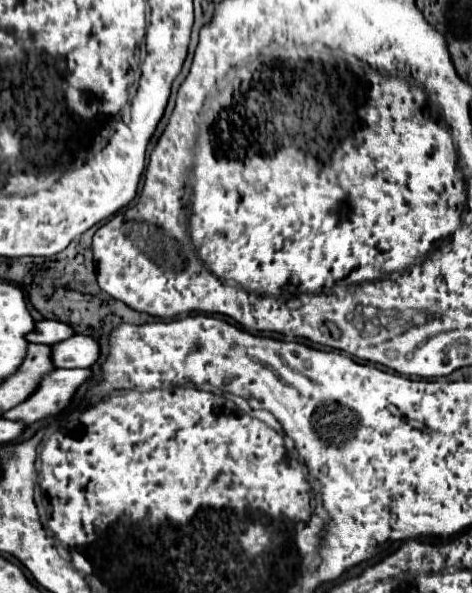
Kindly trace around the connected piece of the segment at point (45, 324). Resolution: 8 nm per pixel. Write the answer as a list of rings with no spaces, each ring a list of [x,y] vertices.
[[[40,321],[36,323],[36,329],[28,335],[30,343],[44,343],[44,345],[54,345],[60,341],[66,341],[74,335],[74,331],[70,327],[66,327],[64,323],[58,321]]]

